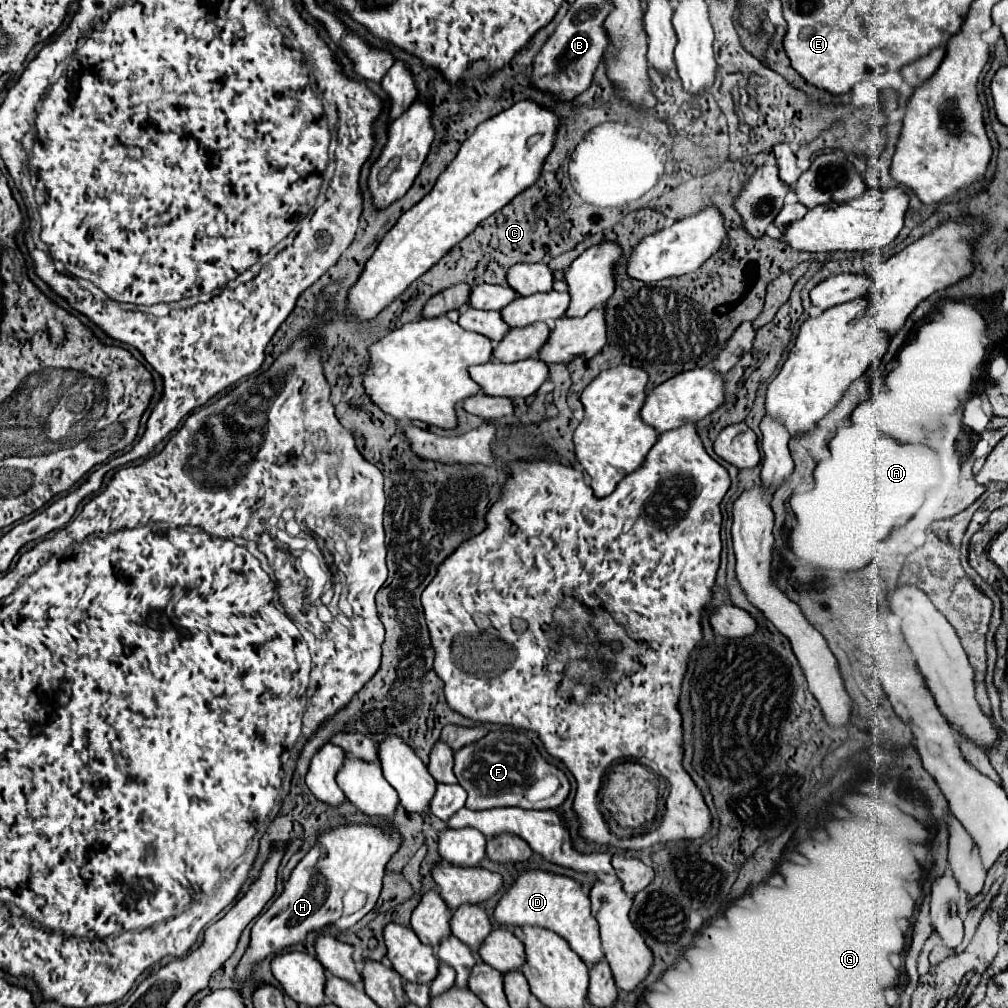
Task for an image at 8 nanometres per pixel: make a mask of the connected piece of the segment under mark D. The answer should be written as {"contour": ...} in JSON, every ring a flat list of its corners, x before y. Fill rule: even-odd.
{"contour":[[546,871,524,873,498,901,498,907,494,909,494,919,506,927,534,925,558,933,588,967,594,967,594,963,604,959,598,923,590,913,590,899,582,893,580,883,576,883,574,879]]}

